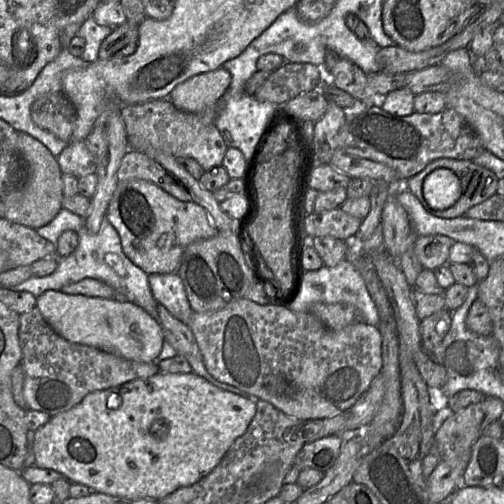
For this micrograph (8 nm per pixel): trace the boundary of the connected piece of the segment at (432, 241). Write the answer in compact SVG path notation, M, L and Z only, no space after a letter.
M444 235L418 236L414 253L422 267L434 272L448 263L448 255L454 240Z

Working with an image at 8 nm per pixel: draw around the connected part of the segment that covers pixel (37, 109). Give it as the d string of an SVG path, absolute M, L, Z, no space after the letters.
M62 91L51 92L35 100L31 106L31 117L40 128L68 144L72 141L77 111Z

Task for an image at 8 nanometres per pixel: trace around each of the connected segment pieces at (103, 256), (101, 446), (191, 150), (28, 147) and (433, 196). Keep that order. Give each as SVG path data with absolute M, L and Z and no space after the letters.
M106 215L97 234L89 234L83 226L78 232L79 243L76 249L66 257L58 258L58 267L50 275L37 277L32 275L20 284L11 287L16 291L28 291L36 298L47 290L61 290L64 286L84 278L95 278L112 286L123 299L132 302L147 313L151 313L159 322L158 304L149 286L149 274L135 265L123 252L121 239L117 230Z
M193 372L158 373L148 378L139 378L119 386L91 392L71 409L51 416L45 425L35 430L33 440L35 465L43 469L55 470L63 474L71 483L85 485L97 493L119 498L159 501L177 489L190 486L208 475L219 464L233 442L246 432L255 416L256 408L257 403L254 399L223 390Z
M168 98L135 105L122 105L119 111L125 125L129 149L130 145L134 147L141 146L143 148L160 150L176 158L191 157L197 160L205 171L222 165L229 146L217 127L215 125L203 125L197 115L177 109Z
M18 132L18 147L24 165L24 179L22 184L8 192L5 198L4 217L11 222L38 229L50 223L62 208L63 173L57 157L29 134Z
M439 158L431 161L418 174L402 183L402 188L415 195L423 207L441 218L458 218L473 206L496 194L498 177L491 170L476 165L472 160Z

